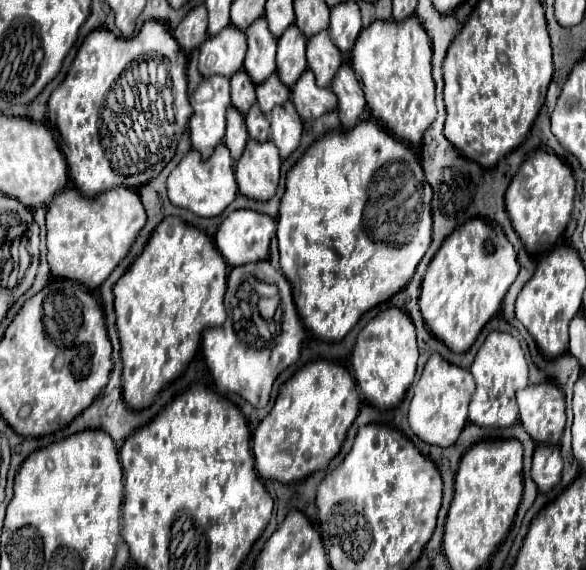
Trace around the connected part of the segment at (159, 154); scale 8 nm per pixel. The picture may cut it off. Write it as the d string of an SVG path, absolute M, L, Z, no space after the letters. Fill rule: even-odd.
M145 22L141 32L127 40L117 38L105 28L93 30L85 38L67 78L47 102L49 126L59 132L59 150L65 154L69 174L81 194L93 198L115 186L137 190L145 182L157 178L157 174L173 158L191 114L185 72L187 56L161 22ZM147 70L167 72L165 82L169 84L163 86L163 94L171 96L171 110L165 110L165 118L161 122L163 126L145 126L139 142L133 142L129 136L133 134L133 122L127 118L127 112L133 112L133 92L137 92L137 82L147 82Z

